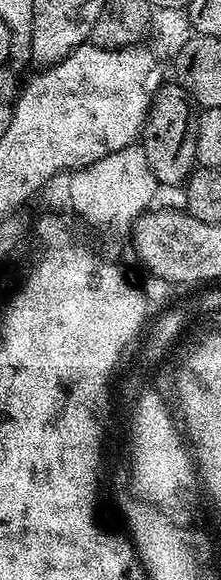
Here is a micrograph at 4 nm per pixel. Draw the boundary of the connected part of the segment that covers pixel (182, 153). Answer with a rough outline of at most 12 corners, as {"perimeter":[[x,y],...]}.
{"perimeter":[[163,85],[142,145],[157,183],[183,187],[197,165],[194,106]]}

